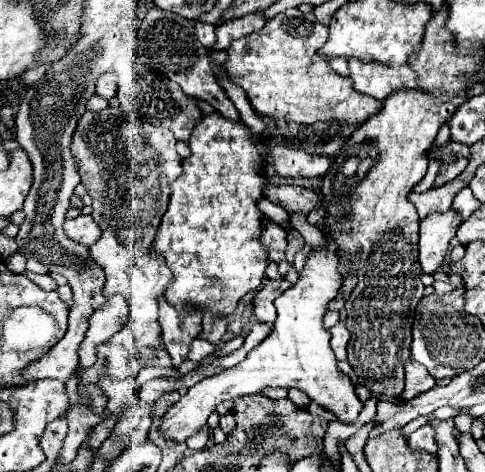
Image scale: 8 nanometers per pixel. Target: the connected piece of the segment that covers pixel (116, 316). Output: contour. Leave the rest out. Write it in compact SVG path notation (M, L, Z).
M123 295L109 297L95 313L89 317L89 329L79 347L79 363L91 367L95 363L95 347L109 337L113 337L127 323L127 299Z

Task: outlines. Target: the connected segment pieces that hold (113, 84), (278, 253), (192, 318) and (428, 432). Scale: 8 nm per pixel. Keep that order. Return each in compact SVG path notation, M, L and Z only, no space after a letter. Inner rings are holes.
M103 73L99 79L97 79L97 87L95 87L95 93L99 97L105 97L105 99L111 99L117 91L117 75L115 73Z
M265 217L265 231L263 239L265 249L269 251L269 259L279 263L285 259L285 249L287 249L287 233L279 225L275 225L269 217Z
M159 297L159 325L163 329L165 347L173 359L173 367L179 367L189 353L191 341L201 333L201 321L205 311L193 307L185 317L179 317L177 309L165 299Z
M423 425L421 429L417 429L417 433L411 433L407 437L407 445L413 449L413 451L427 451L431 455L437 455L437 437L435 437L435 429L433 425Z

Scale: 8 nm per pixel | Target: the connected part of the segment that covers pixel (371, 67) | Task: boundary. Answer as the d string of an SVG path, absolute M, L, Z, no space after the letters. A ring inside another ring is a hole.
M349 57L349 77L353 79L353 85L359 93L371 95L375 99L385 99L395 89L401 87L413 87L417 89L417 79L413 75L413 69L407 65L401 67L385 67L377 61L363 61Z

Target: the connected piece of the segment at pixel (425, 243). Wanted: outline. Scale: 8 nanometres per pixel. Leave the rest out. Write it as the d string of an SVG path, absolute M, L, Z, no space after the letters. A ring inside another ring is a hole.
M451 209L445 213L431 213L419 227L419 263L423 273L435 273L449 249L449 241L455 235L461 219Z

